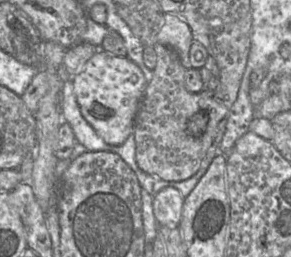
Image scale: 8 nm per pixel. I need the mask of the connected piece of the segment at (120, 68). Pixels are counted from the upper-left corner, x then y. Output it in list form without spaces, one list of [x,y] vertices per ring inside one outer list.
[[[100,49],[87,61],[83,70],[70,78],[81,114],[109,145],[119,146],[133,133],[134,119],[147,85],[137,64]]]

